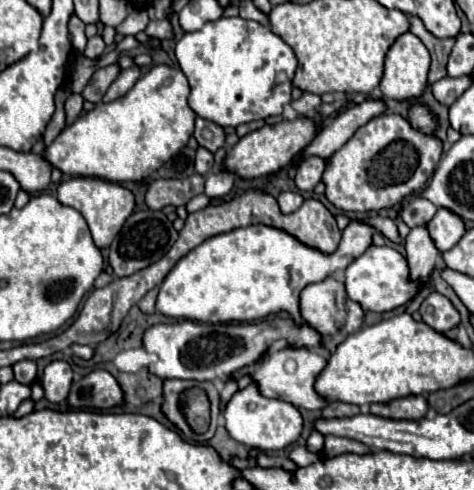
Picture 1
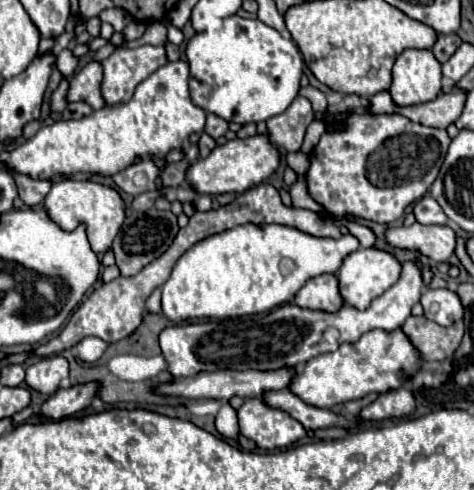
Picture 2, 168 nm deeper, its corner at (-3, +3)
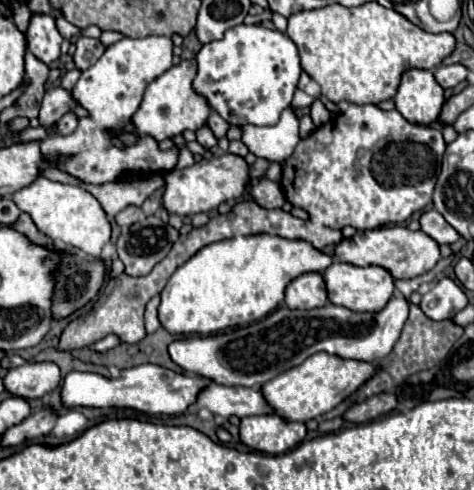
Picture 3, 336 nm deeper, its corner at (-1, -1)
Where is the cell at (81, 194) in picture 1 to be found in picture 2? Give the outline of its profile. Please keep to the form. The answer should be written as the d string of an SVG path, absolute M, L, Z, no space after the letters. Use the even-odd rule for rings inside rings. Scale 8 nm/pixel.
M60 181L54 183L42 201L50 219L64 231L74 231L80 223L86 227L86 235L94 253L106 253L120 231L124 221L124 207L120 195L96 181Z

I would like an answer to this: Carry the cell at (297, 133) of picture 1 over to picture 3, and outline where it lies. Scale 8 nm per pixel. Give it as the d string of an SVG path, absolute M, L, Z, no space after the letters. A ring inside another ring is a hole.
M222 153L220 157L208 157L192 167L186 169L172 169L164 175L166 189L164 189L164 207L168 213L176 213L180 217L194 215L194 213L208 213L210 209L216 209L220 203L238 199L250 185L250 167L244 157L234 153Z

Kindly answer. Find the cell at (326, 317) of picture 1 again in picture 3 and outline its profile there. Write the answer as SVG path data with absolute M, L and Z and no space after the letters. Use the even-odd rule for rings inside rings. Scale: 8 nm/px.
M304 273L286 287L286 305L290 309L316 309L328 301L326 283L320 273Z

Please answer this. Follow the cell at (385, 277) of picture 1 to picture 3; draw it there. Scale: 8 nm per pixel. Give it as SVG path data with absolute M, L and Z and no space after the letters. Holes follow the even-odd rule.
M334 261L324 273L322 273L324 281L326 281L326 291L328 299L334 305L346 307L350 311L380 311L388 299L394 295L394 279L390 275L390 271L382 269L382 267L358 267L352 263L344 263L344 261Z

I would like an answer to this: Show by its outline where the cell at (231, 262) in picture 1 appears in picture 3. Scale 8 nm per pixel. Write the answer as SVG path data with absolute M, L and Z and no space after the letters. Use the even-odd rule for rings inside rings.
M268 233L232 237L232 239L210 243L202 247L196 255L192 255L182 267L178 267L170 277L170 281L166 283L164 291L160 293L162 297L158 307L160 323L174 335L210 335L230 325L260 321L262 317L266 317L278 305L284 303L284 293L290 281L294 281L304 273L312 273L312 271L322 273L332 261L334 261L334 255L328 255L316 249L308 241L284 239Z

